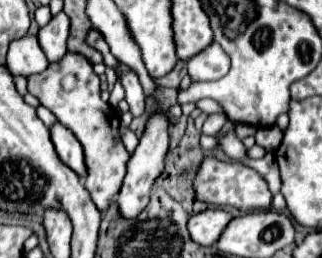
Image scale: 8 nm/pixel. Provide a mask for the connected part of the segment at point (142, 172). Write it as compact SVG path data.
M158 113L158 115L150 117L150 121L146 125L146 133L142 135L136 151L130 157L128 173L126 173L122 189L118 193L118 205L120 205L120 211L122 211L124 217L138 215L150 199L150 189L152 189L156 177L162 173L162 167L164 167L164 155L168 151L168 127L170 127L170 123L168 123L164 113Z

